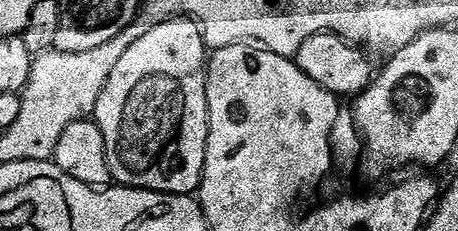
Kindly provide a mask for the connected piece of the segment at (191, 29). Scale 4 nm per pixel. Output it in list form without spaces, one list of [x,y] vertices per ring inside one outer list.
[[[174,17],[157,23],[135,45],[119,57],[119,65],[111,69],[111,77],[107,77],[107,85],[103,85],[103,93],[97,102],[95,122],[103,129],[103,142],[107,145],[107,165],[111,169],[114,180],[123,187],[137,187],[140,191],[158,191],[164,195],[193,195],[200,188],[201,174],[205,168],[207,153],[207,133],[209,132],[209,110],[207,109],[207,89],[205,88],[205,72],[207,70],[207,48],[201,40],[199,29],[191,19]]]

